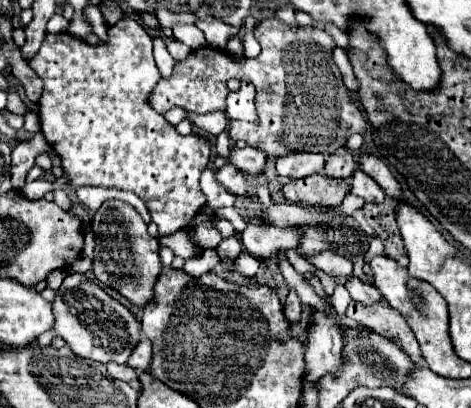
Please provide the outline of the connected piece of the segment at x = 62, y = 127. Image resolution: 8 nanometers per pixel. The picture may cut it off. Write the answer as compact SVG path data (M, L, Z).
M124 18L124 24L110 27L108 40L96 46L90 46L68 32L46 34L40 52L30 60L30 68L44 80L40 98L42 134L60 156L70 186L104 186L134 192L146 202L162 236L190 228L192 218L206 206L206 196L200 190L200 174L210 160L210 142L194 132L188 136L178 134L178 130L148 104L148 98L160 80L160 72L152 56L152 38L144 26L132 18Z

